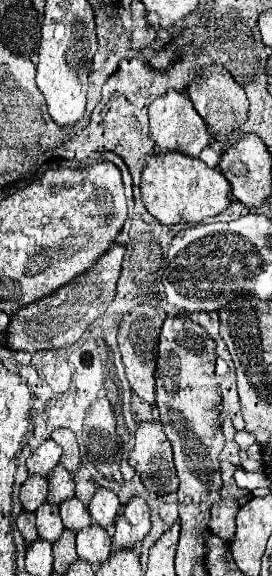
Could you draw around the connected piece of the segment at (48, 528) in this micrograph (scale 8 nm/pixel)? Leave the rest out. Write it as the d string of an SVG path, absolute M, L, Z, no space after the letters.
M47 503L47 505L41 505L35 515L37 515L39 537L49 541L49 543L55 543L65 529L61 523L61 517L59 517L59 507Z

